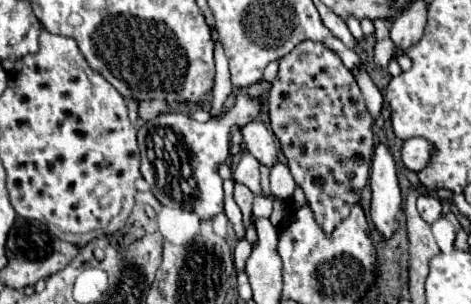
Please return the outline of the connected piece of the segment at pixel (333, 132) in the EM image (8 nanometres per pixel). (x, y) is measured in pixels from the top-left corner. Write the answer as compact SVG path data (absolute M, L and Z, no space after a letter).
M310 39L298 43L294 51L280 59L280 69L272 87L268 91L268 113L270 113L270 129L280 141L282 153L286 155L288 169L298 187L302 187L306 195L306 203L314 211L316 223L330 235L338 223L348 217L354 203L360 201L364 187L370 179L370 165L374 155L374 139L372 125L374 119L366 109L360 87L344 67L344 63L330 51L324 43L314 43Z

